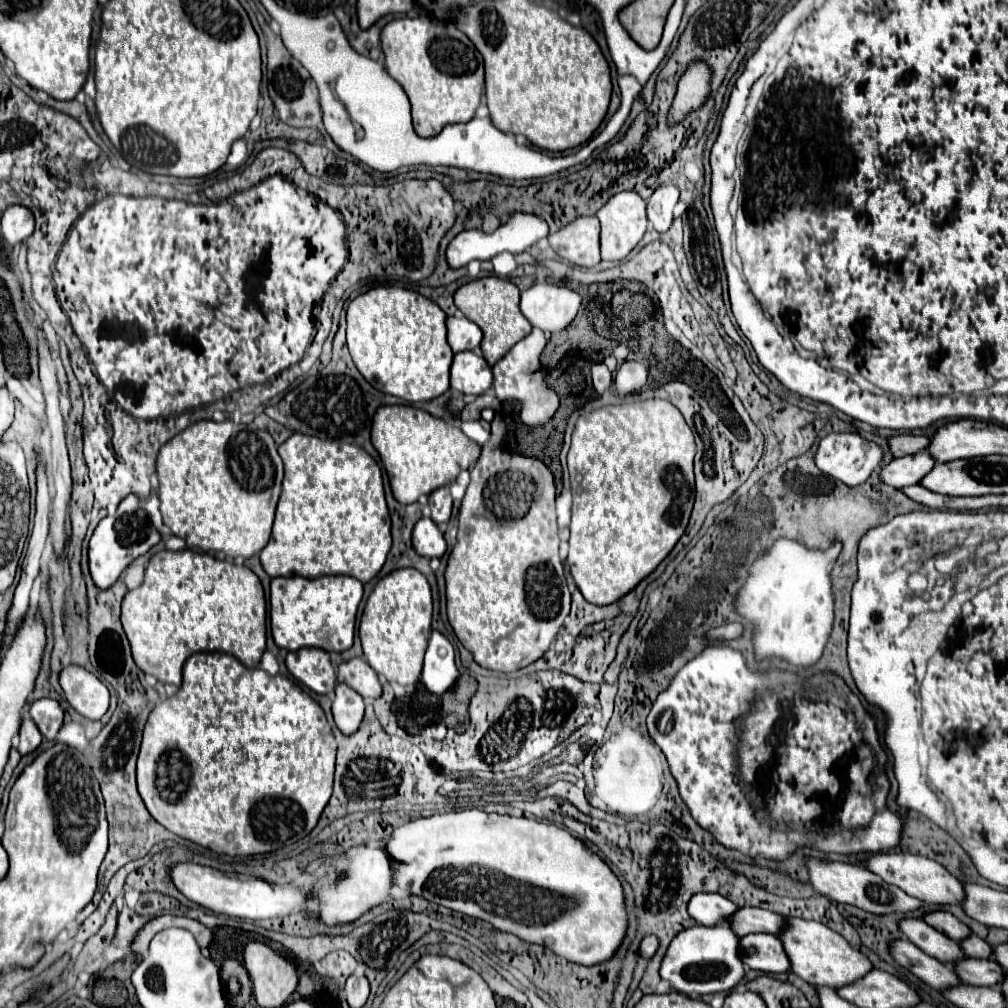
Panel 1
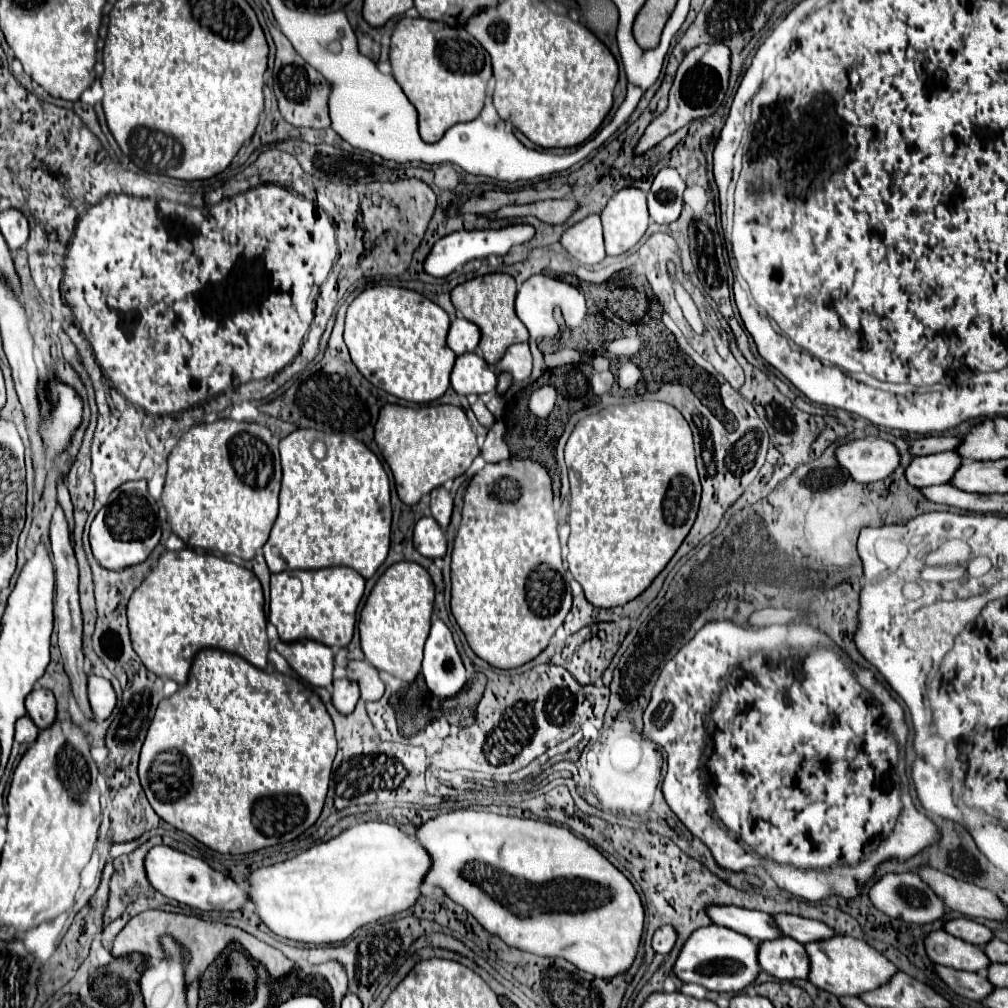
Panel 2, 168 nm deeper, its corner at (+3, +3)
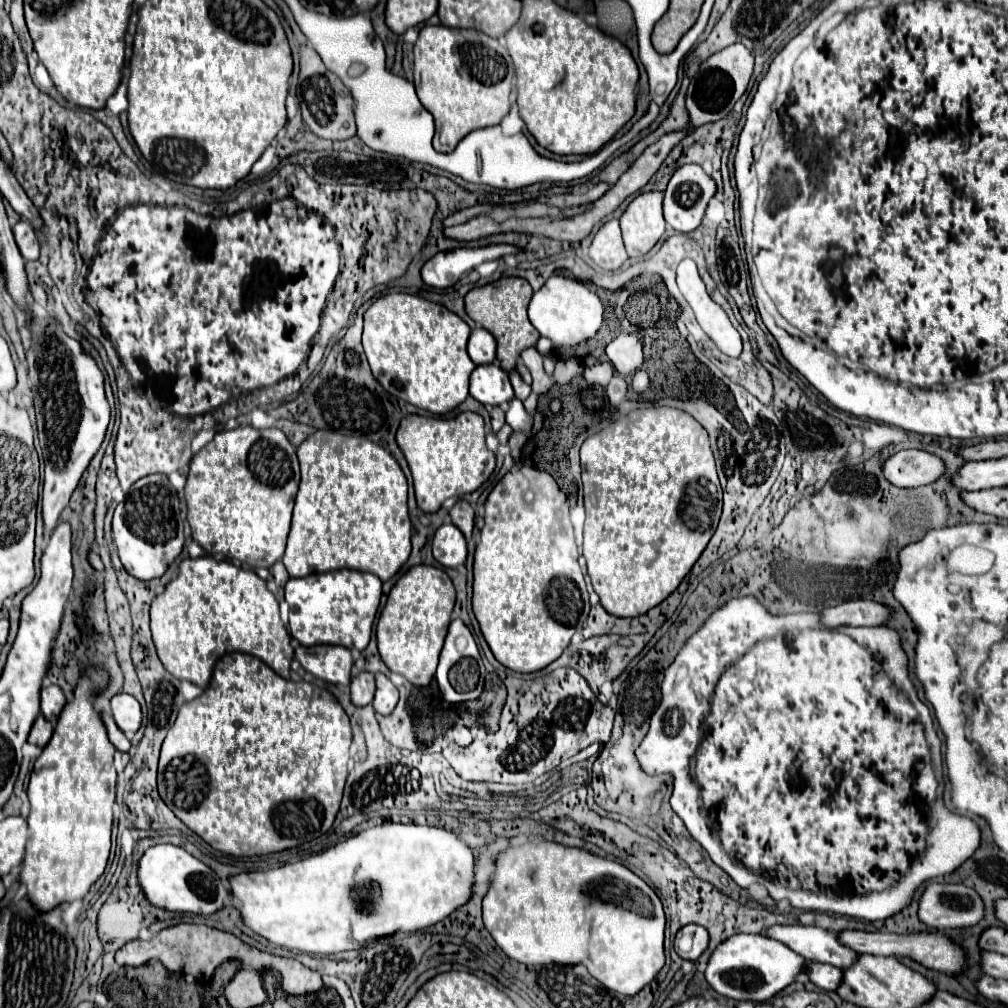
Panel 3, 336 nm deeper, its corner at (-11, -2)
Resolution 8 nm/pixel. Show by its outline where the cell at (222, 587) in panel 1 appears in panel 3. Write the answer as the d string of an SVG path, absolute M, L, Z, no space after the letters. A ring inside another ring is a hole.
M210 556L182 560L178 576L150 604L150 630L164 668L174 678L188 680L200 688L208 686L216 660L226 652L252 654L276 670L282 678L290 678L290 662L294 658L294 650L290 646L290 634L280 620L278 600L254 570L238 568L232 562L218 562Z

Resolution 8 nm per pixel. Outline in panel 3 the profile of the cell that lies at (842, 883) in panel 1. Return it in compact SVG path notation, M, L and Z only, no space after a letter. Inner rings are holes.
M928 884L920 904L918 918L934 930L966 928L984 916L984 904L972 888L964 884Z

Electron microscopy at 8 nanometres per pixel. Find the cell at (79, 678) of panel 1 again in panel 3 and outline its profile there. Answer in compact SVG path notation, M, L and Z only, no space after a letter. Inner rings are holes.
M118 692L112 700L110 700L110 708L114 714L114 720L118 724L118 728L124 734L134 734L140 726L142 720L142 712L140 712L140 704L134 696L126 694L126 692Z

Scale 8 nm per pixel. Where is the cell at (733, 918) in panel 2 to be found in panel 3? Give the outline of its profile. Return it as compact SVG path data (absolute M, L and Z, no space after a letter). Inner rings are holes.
M774 924L764 930L764 936L786 944L790 950L794 950L810 962L826 962L838 968L848 968L848 964L854 964L858 956L850 948L838 944L834 932L816 926Z

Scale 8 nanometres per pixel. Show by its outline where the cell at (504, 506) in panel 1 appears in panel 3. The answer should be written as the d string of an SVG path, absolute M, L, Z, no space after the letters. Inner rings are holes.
M514 464L488 494L484 510L484 528L474 552L474 616L494 658L502 666L514 672L542 670L564 652L590 610L566 494L548 472Z

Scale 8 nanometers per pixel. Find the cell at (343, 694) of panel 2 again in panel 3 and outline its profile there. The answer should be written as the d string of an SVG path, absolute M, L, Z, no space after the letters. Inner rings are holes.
M360 672L356 678L352 678L350 700L354 706L366 706L374 700L374 674Z

